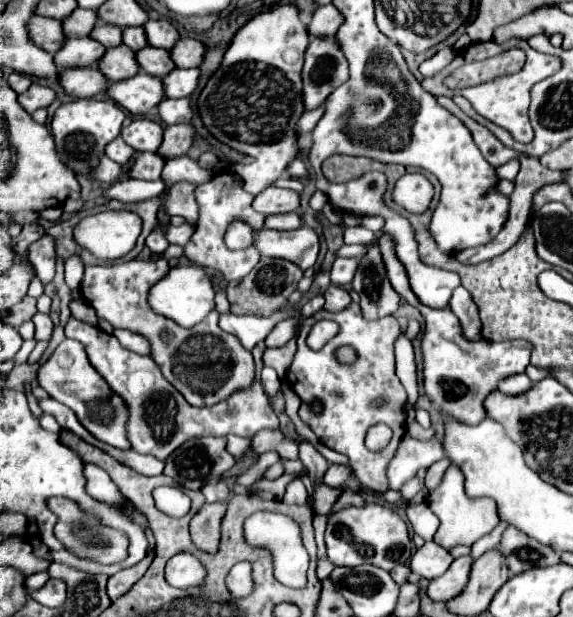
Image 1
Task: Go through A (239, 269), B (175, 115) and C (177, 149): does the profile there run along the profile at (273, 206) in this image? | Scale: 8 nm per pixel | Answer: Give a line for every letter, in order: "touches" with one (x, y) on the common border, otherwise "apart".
A: touches (256, 210)
B: apart
C: apart

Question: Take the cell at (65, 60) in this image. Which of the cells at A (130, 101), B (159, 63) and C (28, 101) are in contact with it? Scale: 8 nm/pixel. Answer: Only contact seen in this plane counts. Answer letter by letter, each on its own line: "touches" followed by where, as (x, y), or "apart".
A: apart
B: apart
C: apart

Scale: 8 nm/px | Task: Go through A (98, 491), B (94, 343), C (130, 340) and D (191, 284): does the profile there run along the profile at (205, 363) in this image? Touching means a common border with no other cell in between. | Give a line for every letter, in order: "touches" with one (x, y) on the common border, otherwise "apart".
A: apart
B: touches (182, 394)
C: touches (138, 334)
D: touches (165, 316)

